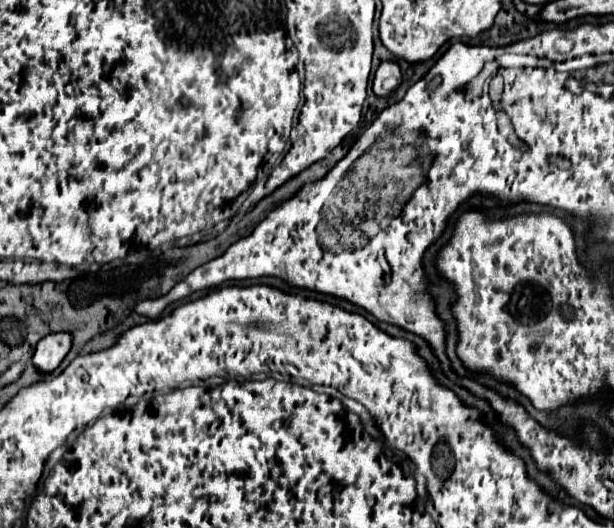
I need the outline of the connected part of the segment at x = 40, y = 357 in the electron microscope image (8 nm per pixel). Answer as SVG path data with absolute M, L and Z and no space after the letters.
M52 333L48 337L44 337L34 351L32 363L40 373L52 373L62 359L66 357L66 353L70 351L72 339L68 333Z

